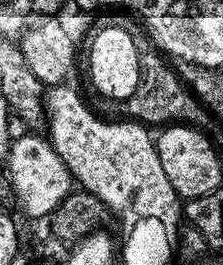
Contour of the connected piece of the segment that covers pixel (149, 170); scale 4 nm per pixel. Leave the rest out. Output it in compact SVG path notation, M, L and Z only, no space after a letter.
M70 84L52 86L46 90L44 110L48 115L48 126L50 122L50 147L57 152L60 160L64 160L71 179L83 191L98 197L109 208L119 206L122 210L130 210L134 206L135 215L138 216L158 216L161 215L161 210L166 214L174 214L177 210L179 213L180 202L177 197L142 198L142 193L146 190L142 178L160 188L165 187L168 180L160 165L157 145L153 141L146 142L142 135L143 123L129 120L105 122L104 119L97 118Z

